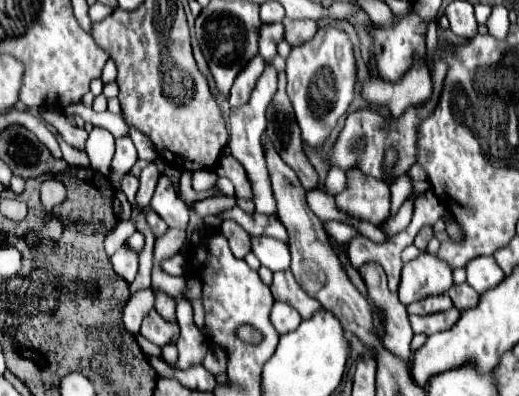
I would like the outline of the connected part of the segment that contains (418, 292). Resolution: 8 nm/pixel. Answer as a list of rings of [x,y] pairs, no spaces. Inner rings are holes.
[[[420,253],[402,269],[398,297],[404,305],[428,295],[442,295],[452,287],[450,265],[432,253]]]

